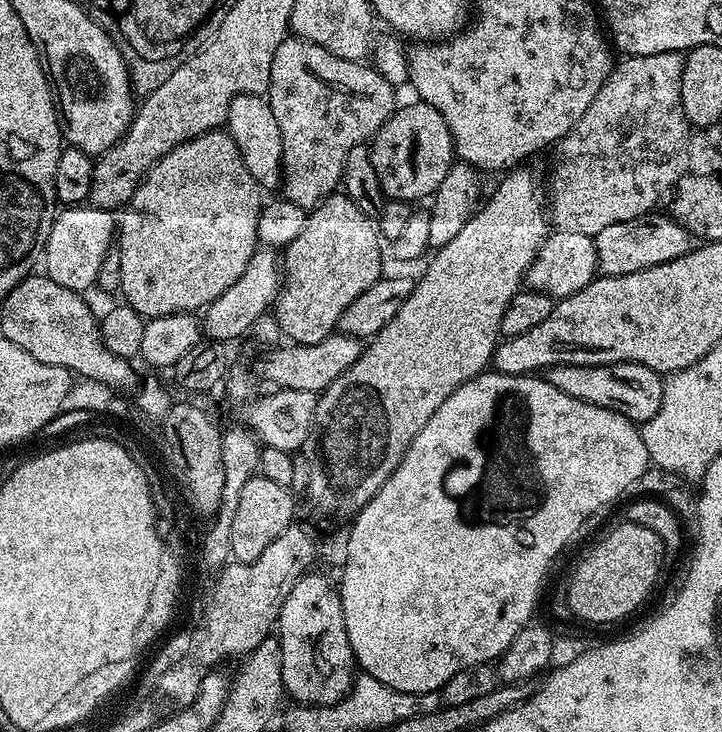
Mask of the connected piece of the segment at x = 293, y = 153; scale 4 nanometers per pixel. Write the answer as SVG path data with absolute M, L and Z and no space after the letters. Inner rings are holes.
M289 38L282 42L282 46L278 46L270 78L272 83L268 86L266 99L274 110L274 118L278 118L282 134L282 196L294 202L294 206L311 210L341 187L346 154L350 154L356 144L363 144L375 136L379 128L392 117L398 107L397 89L367 63L343 60L330 54L330 50L299 38Z

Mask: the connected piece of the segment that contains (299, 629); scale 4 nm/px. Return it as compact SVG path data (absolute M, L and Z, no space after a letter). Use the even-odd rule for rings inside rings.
M306 572L296 580L290 594L283 603L277 620L276 636L282 650L282 676L285 693L302 706L328 707L340 703L356 677L356 663L349 635L346 634L345 615L339 589L324 576Z

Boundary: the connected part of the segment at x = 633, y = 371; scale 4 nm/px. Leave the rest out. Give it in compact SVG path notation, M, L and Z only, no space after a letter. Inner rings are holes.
M634 362L602 366L559 364L547 369L546 378L550 386L562 390L562 394L570 394L570 398L578 398L594 406L613 408L637 426L643 426L650 418L654 418L654 414L658 414L665 382L665 377L661 373L650 370L650 366L642 366Z

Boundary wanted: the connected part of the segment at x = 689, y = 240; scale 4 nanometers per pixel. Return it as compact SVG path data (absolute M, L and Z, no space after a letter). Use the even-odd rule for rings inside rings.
M658 212L606 226L594 239L599 264L597 271L601 275L612 277L632 274L637 270L672 261L688 253L694 246L694 237L680 223L669 215L658 215Z

